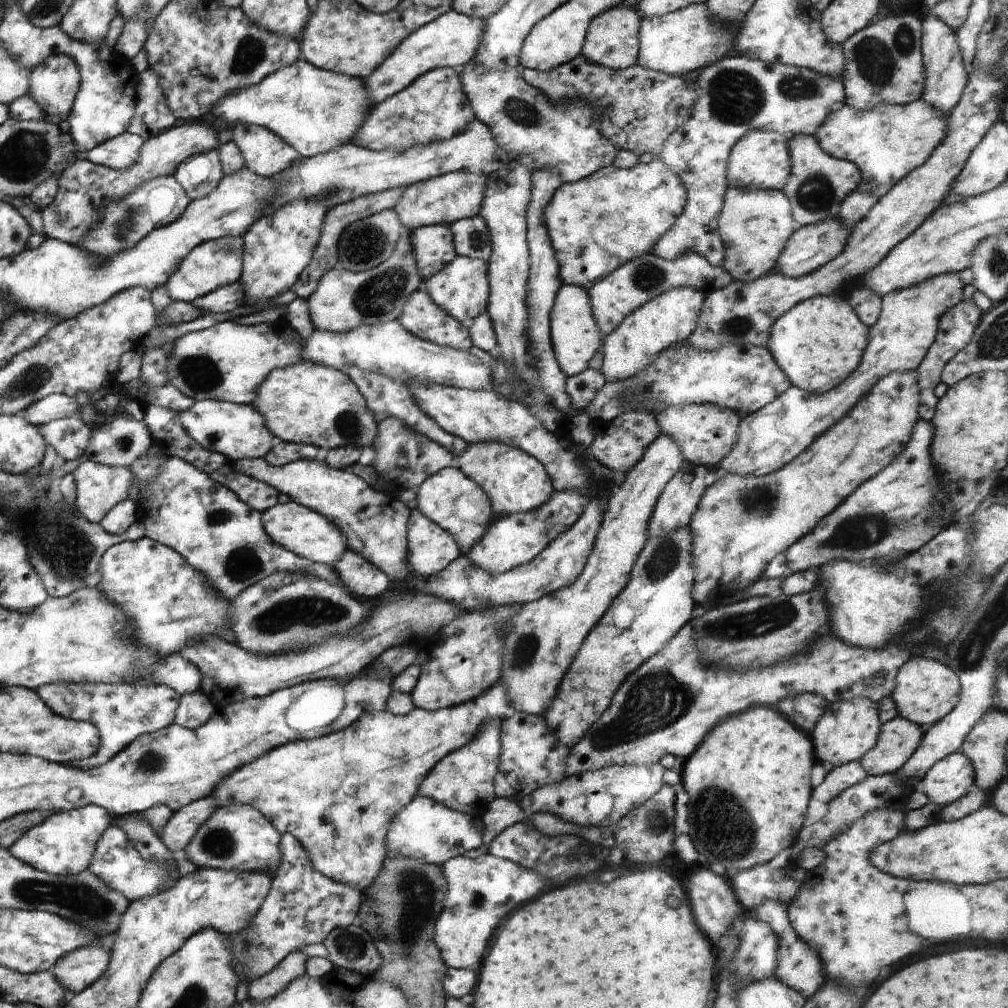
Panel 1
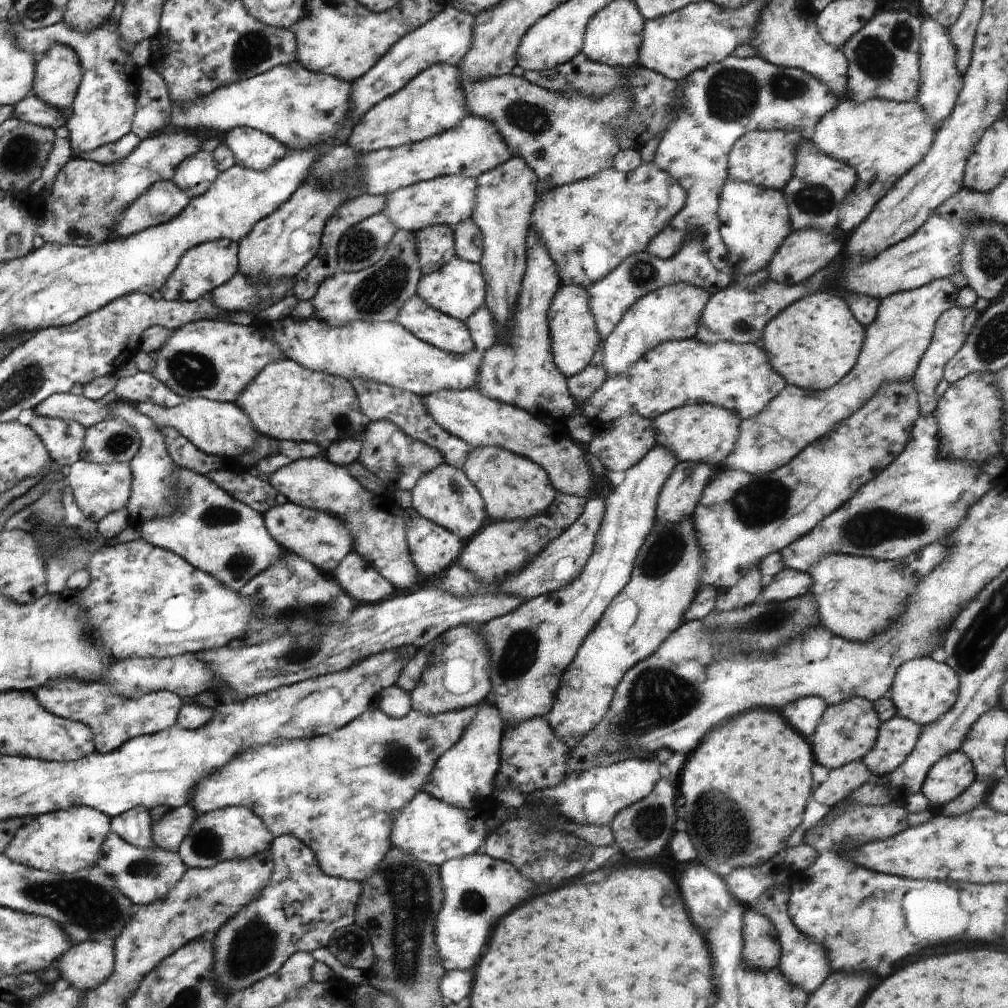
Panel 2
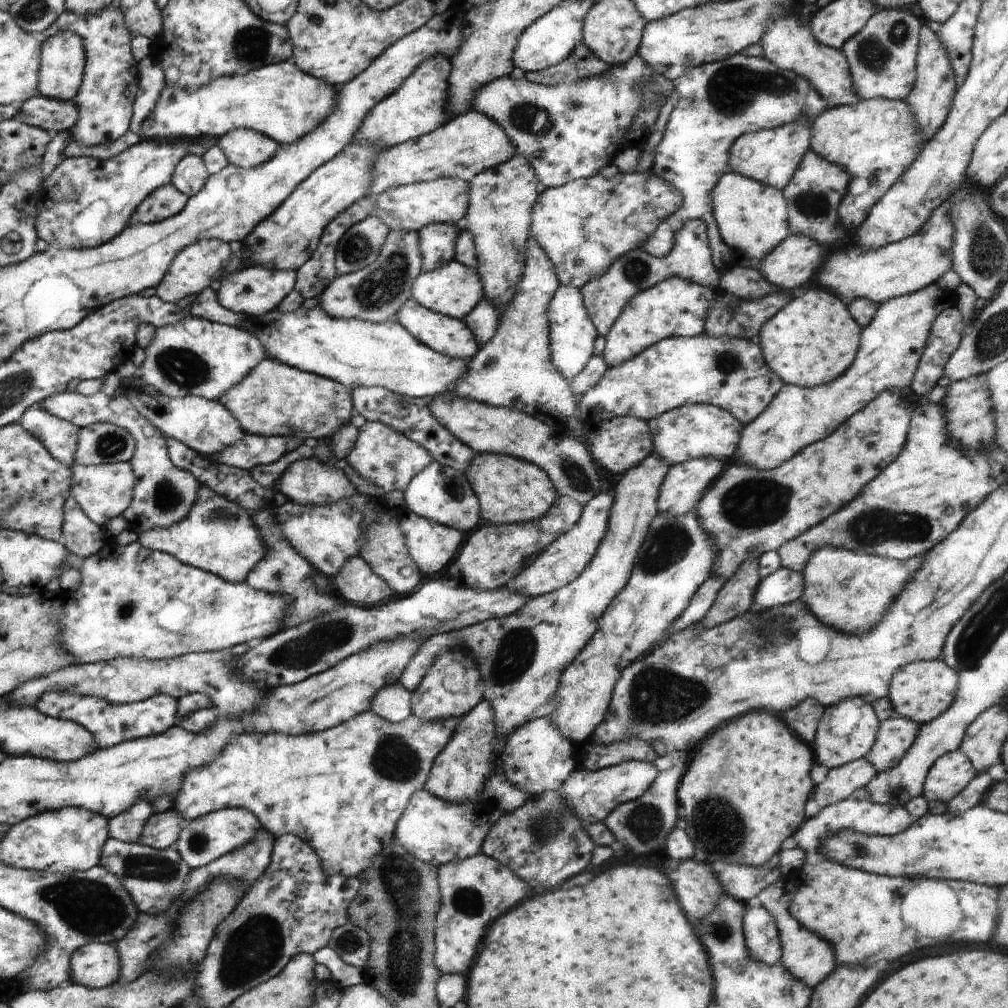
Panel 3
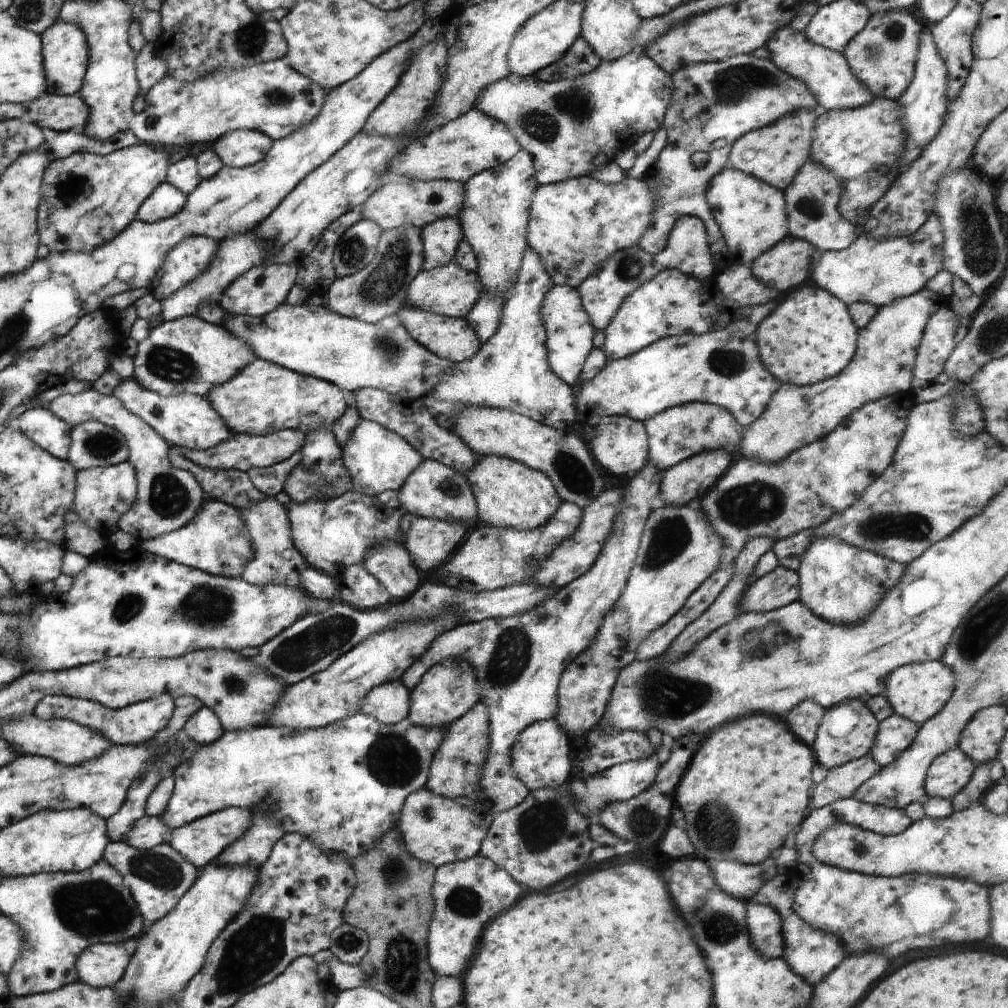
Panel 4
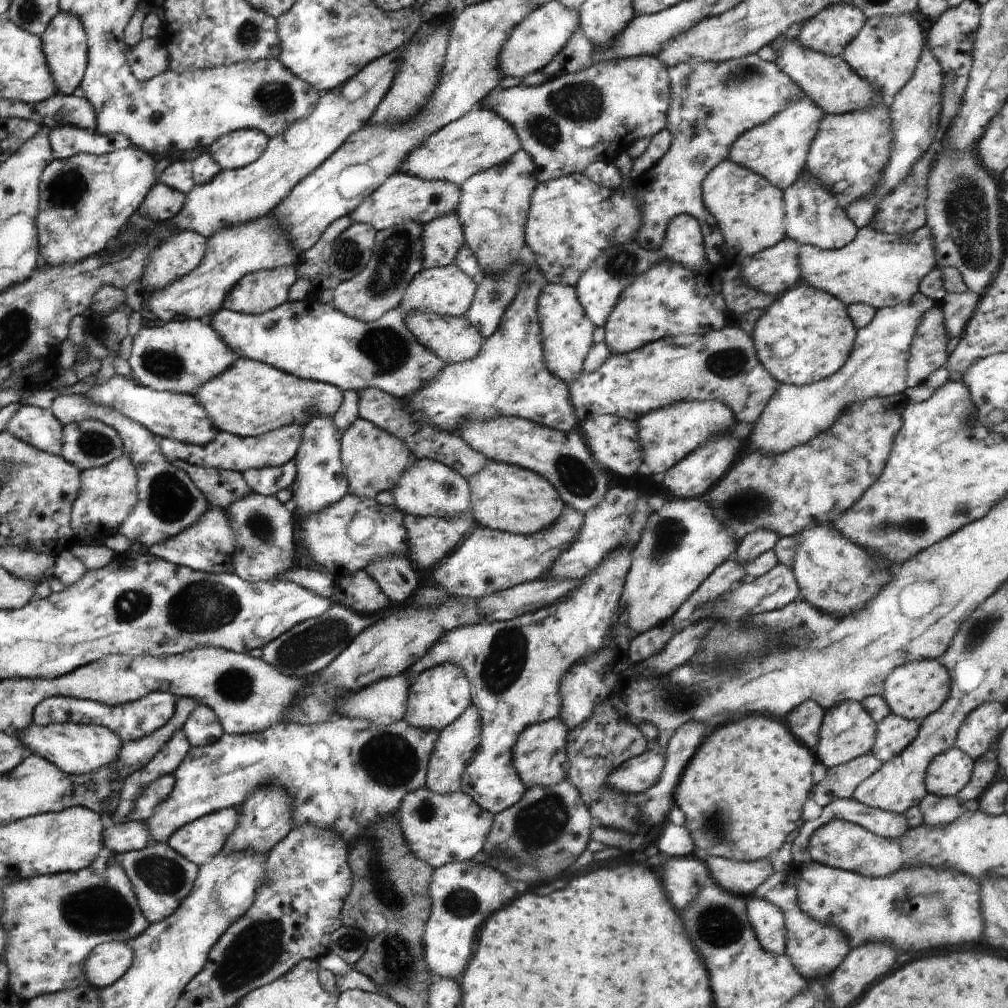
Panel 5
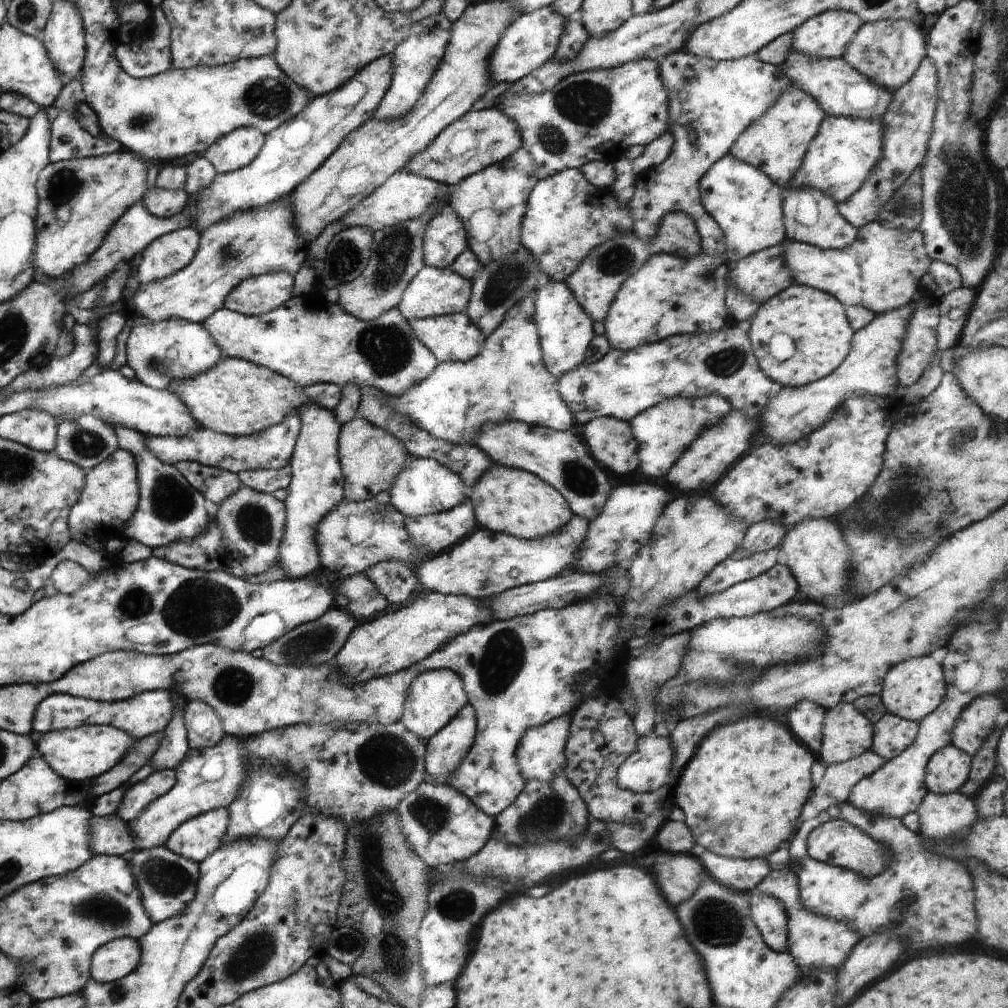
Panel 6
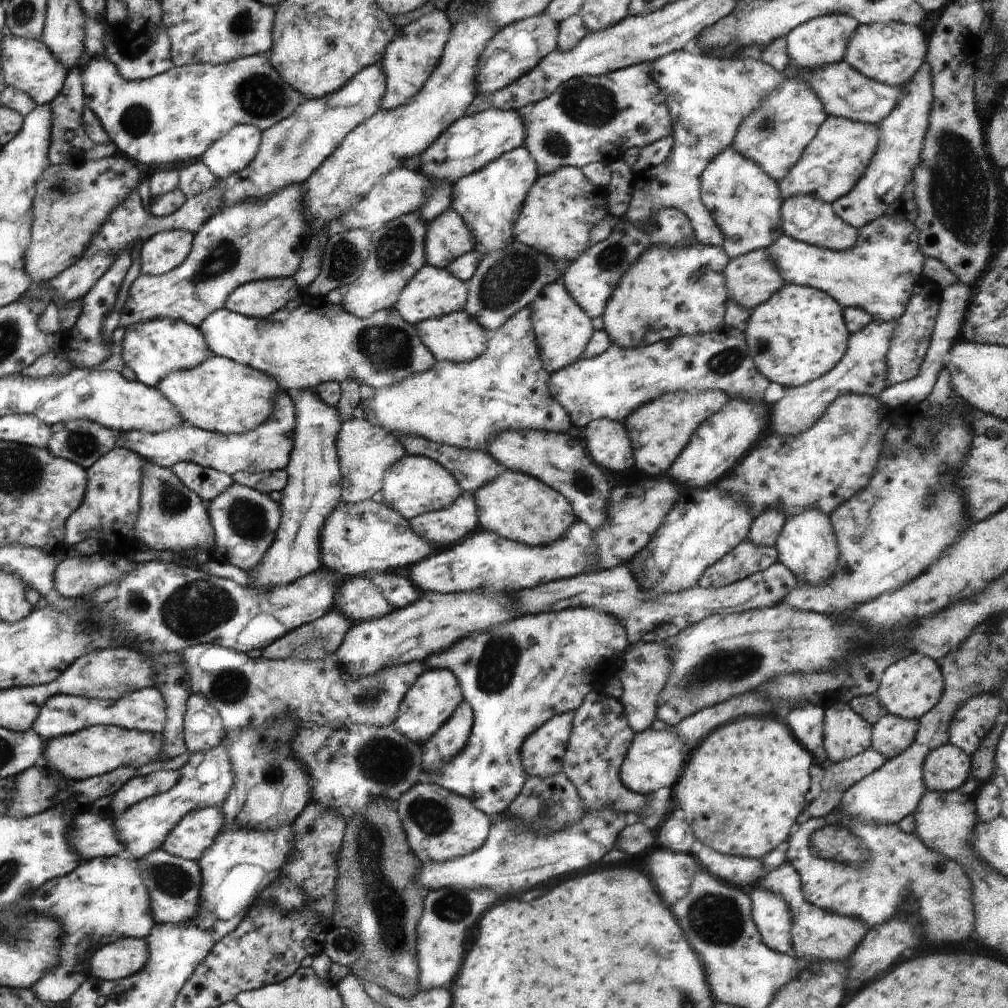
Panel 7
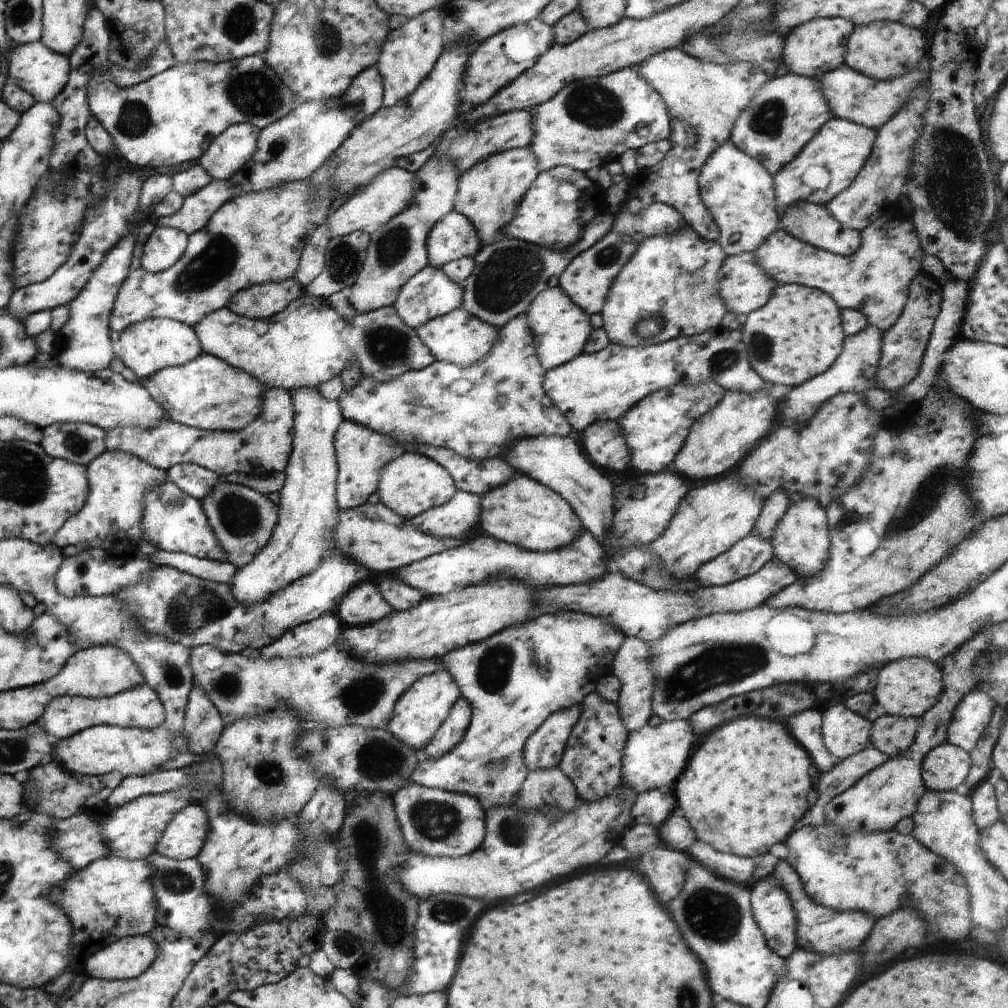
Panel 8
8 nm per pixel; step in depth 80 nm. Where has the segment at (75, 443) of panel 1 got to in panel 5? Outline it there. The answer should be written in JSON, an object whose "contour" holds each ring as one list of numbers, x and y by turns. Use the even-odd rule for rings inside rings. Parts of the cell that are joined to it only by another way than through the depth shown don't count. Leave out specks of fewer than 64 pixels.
{"contour":[[23,404,8,422,6,430,41,451,56,456,63,452,64,424,51,409]]}

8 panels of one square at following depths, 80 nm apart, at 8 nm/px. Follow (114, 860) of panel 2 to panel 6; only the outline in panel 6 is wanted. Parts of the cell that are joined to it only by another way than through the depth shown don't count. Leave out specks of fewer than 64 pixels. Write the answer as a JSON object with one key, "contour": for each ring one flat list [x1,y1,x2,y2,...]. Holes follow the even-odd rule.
{"contour":[[164,845,136,849,128,864,142,890,143,904,153,924,182,915,194,900,199,884,199,864,196,861,180,856]]}

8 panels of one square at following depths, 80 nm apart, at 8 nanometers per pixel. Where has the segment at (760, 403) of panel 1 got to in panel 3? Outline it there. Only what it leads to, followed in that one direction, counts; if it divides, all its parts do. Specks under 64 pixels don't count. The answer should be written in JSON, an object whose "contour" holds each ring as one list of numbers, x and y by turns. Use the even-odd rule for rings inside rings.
{"contour":[[704,334,697,337,672,336,659,340,633,359,608,368,599,383,578,399,579,416,582,420,594,423,623,416,635,416,649,421,682,405,704,403,731,412,743,425,747,425,770,404,783,383,764,362,761,346,756,340,732,339,727,336,710,338]]}

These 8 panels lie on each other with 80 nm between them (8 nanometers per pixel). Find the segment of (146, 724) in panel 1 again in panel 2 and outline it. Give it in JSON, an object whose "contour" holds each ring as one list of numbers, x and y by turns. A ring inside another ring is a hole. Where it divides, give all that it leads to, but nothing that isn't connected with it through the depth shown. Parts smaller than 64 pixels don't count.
{"contour":[[60,681,40,687,34,695,42,708,59,717,88,725,95,733,96,752,108,754,129,740,153,735,178,724,184,699,170,691,152,691,136,698,121,695,112,685,100,682]]}

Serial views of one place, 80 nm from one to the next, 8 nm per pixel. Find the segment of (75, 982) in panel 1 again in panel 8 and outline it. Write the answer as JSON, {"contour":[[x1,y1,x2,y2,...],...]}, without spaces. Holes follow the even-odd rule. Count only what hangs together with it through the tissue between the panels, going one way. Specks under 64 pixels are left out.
{"contour":[[148,935,121,938,87,958,87,974,106,981,135,979,150,968,158,952,158,945]]}

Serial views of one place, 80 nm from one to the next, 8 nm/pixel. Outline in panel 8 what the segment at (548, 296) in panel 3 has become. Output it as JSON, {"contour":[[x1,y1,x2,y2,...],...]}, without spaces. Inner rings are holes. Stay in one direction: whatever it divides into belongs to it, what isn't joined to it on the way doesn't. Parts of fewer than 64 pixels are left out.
{"contour":[[522,313,500,327,497,330,498,339,492,345,488,356,467,367,435,360,426,368,405,372,399,378,386,382,378,382,363,376,347,395,341,393,338,400,339,409,345,419,391,436,400,444,427,444,449,448,460,456,476,460,503,458,511,450,511,444,518,439,538,435,570,435,573,429,571,424,545,395,545,370,537,357,533,345,533,332,528,321,528,315]]}

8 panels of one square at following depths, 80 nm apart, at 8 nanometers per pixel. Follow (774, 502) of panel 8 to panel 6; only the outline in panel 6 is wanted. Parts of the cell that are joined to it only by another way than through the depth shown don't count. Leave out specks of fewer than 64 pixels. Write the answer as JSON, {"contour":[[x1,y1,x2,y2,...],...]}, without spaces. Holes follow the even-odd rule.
{"contour":[[774,520,753,524,747,528,740,548,750,554,780,548,785,531,783,524]]}

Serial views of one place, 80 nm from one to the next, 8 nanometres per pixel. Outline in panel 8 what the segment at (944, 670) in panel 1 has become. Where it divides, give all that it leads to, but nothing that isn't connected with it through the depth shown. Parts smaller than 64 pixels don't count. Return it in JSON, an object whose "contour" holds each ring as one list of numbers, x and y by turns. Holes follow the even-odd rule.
{"contour":[[910,657,886,663,878,671,878,682,874,689,877,703,884,707,886,714,899,717,920,717,937,703,943,689,941,666,922,657]]}

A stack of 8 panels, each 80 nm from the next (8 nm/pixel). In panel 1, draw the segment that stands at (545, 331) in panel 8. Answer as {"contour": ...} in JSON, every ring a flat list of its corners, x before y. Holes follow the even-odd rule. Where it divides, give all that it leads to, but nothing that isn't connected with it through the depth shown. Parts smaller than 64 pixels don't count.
{"contour":[[562,285,557,292,550,319,552,350,556,362,567,377,588,369,588,362,603,345,603,336,594,318,590,297,578,285]]}

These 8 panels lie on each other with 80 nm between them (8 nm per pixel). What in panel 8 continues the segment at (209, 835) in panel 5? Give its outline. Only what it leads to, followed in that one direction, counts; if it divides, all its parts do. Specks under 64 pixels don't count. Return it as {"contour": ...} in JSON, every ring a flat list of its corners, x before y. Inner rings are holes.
{"contour":[[202,805,184,808,168,823,155,854,181,861,197,857,210,834,210,826,207,809]]}

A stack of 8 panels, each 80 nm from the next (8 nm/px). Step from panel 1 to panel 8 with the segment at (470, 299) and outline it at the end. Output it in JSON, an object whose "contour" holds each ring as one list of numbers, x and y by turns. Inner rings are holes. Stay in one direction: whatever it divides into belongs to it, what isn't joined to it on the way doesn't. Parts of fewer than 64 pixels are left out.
{"contour":[[432,265,425,266,420,272,417,272,403,287,399,290,399,295,393,304,400,318,414,330,417,330,422,324,426,324,430,319,444,316,454,309,462,308,463,288,449,279,440,268]]}

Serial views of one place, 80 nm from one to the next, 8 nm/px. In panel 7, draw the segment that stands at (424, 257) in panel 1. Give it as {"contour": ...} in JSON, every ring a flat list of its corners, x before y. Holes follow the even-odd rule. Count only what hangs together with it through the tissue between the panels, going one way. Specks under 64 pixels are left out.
{"contour":[[451,206,448,207,427,228,427,264,446,269,453,260,474,250,472,237,464,219]]}

